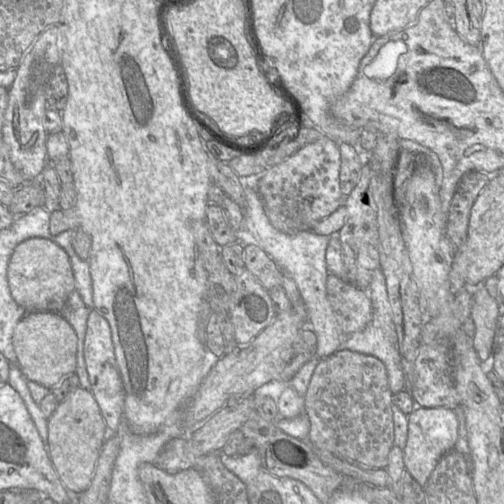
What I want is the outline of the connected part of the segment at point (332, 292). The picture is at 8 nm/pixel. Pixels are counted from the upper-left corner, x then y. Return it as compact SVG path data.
M328 274L326 293L335 318L345 335L361 331L372 319L372 303L367 291Z

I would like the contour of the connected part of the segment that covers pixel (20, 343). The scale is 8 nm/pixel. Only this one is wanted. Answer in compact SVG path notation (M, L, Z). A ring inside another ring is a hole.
M29 312L18 322L13 333L17 365L28 381L51 390L76 370L77 336L58 312Z

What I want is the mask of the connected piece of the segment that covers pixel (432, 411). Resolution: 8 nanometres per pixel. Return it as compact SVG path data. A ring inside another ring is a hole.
M417 406L408 416L408 438L403 449L406 471L424 487L440 458L454 449L458 439L458 419L454 410L445 407Z

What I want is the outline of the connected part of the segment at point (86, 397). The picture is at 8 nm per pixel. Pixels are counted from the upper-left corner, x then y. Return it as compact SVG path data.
M77 387L60 401L47 419L46 449L51 463L66 489L72 494L85 491L92 480L102 446L107 439L107 426L91 391Z

